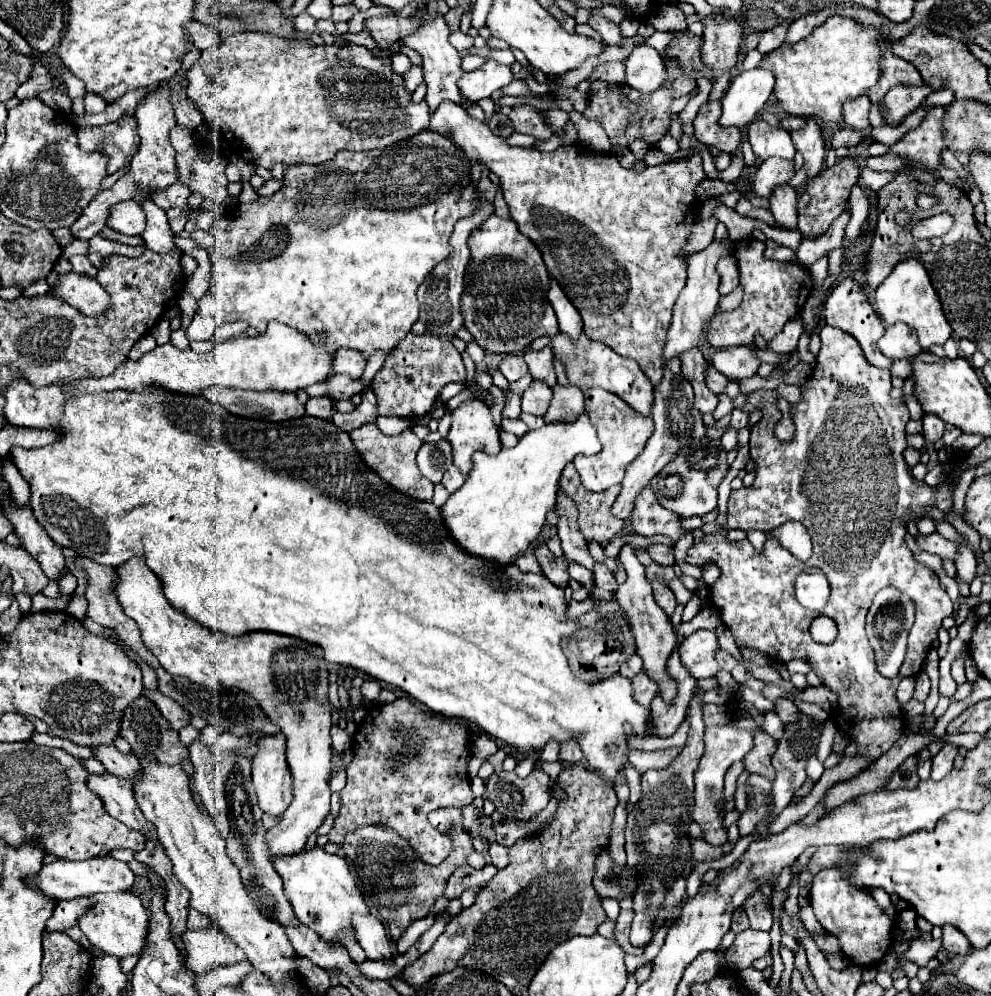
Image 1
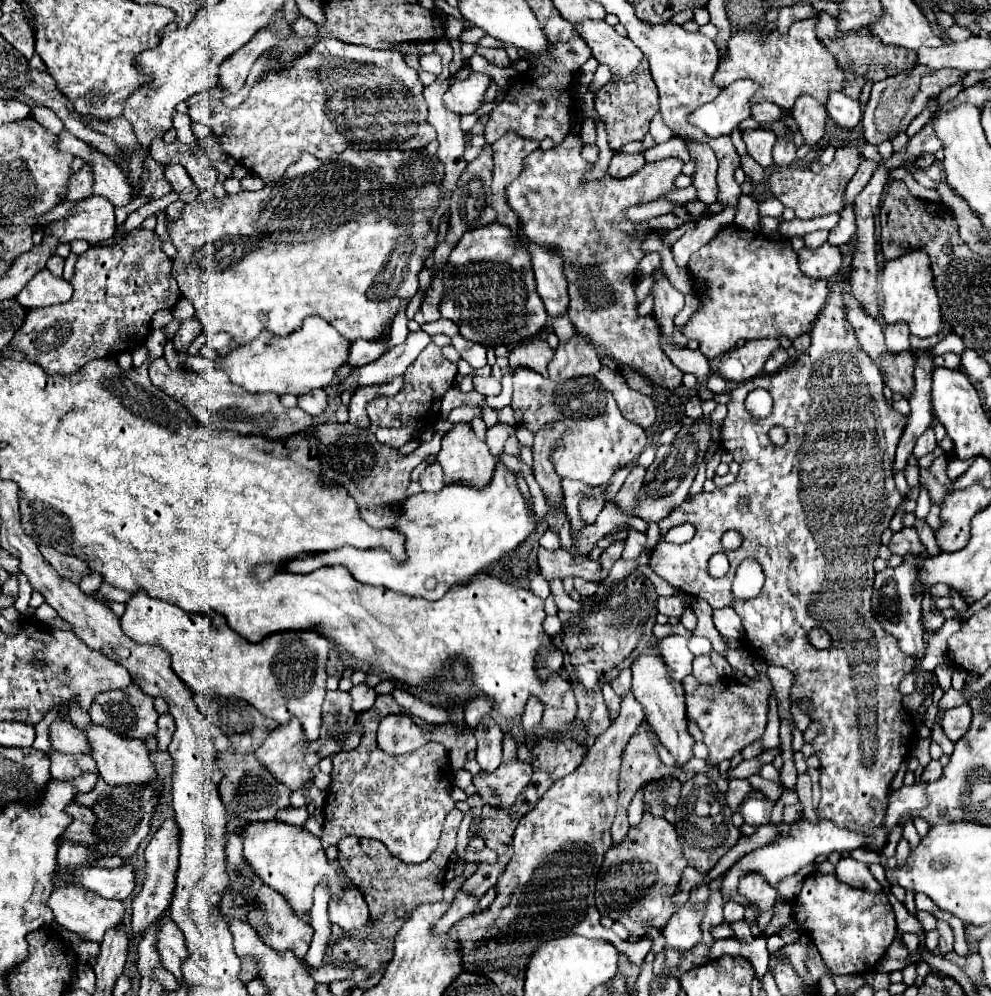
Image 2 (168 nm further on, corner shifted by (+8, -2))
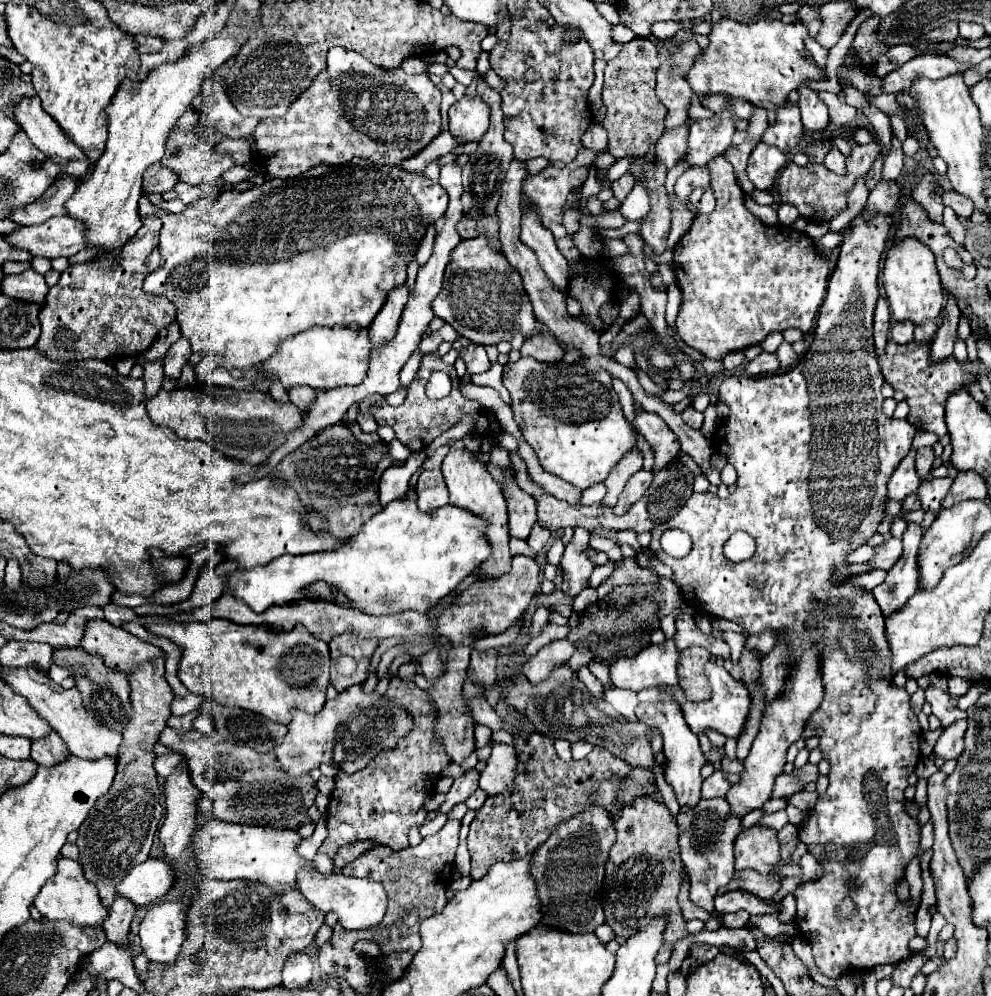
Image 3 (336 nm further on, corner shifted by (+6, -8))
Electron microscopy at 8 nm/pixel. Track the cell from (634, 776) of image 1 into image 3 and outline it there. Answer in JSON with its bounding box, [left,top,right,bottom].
[588,660,613,689]

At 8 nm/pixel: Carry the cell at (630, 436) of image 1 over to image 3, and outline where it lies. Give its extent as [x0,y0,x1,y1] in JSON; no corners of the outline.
[504,358,638,490]

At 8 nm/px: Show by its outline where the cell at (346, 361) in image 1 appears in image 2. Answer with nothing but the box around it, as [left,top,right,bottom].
[348,332,390,366]

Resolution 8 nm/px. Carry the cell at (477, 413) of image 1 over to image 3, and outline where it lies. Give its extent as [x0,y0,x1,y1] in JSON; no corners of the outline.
[442,448,510,578]

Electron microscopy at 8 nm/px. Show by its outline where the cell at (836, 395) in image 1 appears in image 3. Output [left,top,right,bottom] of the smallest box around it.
[652,216,920,980]

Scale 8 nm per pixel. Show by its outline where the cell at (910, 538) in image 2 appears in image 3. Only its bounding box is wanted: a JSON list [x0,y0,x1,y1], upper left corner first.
[870,538,902,570]

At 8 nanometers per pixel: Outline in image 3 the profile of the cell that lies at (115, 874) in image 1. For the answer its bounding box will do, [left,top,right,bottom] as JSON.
[116,858,174,906]

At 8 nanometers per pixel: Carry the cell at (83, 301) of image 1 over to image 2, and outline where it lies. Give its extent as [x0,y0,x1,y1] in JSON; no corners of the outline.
[16,268,72,308]

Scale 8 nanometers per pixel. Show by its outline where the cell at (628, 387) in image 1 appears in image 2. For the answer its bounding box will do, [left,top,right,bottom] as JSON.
[596,366,656,428]

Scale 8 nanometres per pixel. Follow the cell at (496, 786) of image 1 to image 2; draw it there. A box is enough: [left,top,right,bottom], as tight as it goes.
[472,760,532,808]

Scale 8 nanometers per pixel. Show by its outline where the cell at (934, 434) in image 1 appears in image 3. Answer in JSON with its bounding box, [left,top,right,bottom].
[916,446,934,478]

